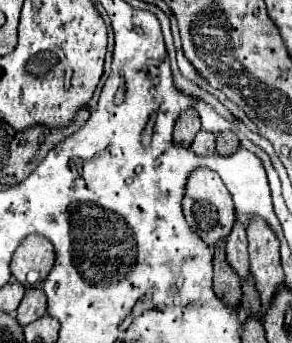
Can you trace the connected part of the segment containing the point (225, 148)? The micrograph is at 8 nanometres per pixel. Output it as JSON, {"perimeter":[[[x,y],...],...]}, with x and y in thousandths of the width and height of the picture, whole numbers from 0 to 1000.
{"perimeter":[[[767,379],[740,391],[740,443],[753,449],[801,449],[801,437],[815,437],[815,397],[795,379]]]}

